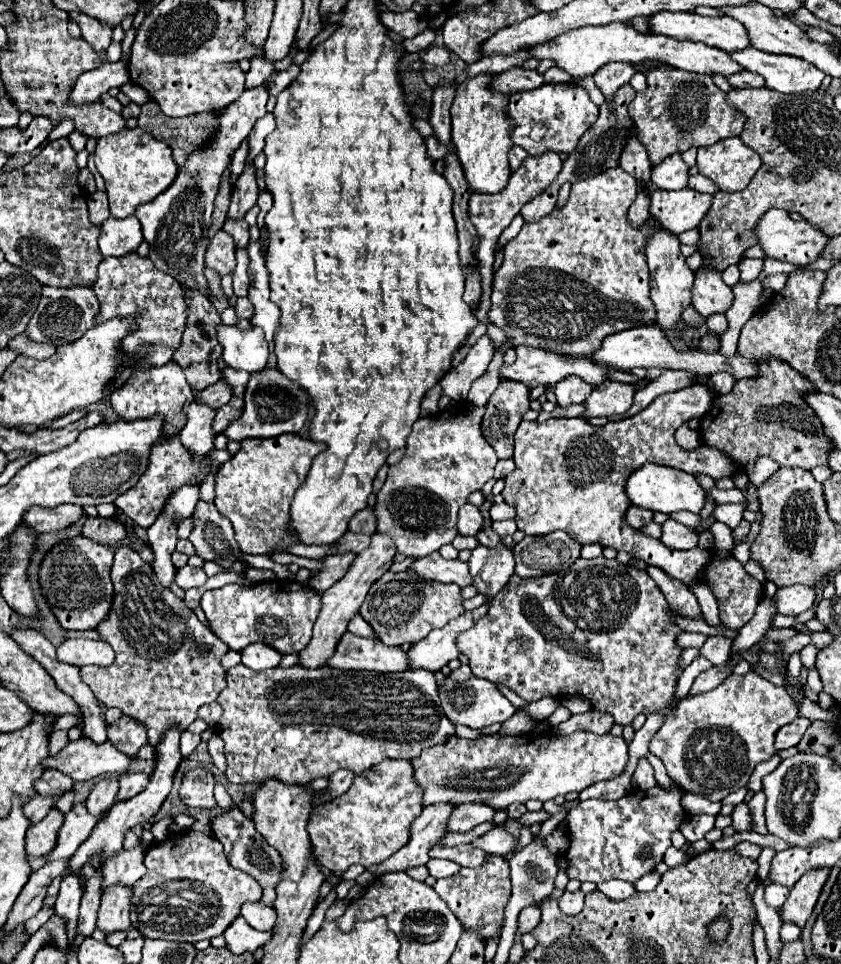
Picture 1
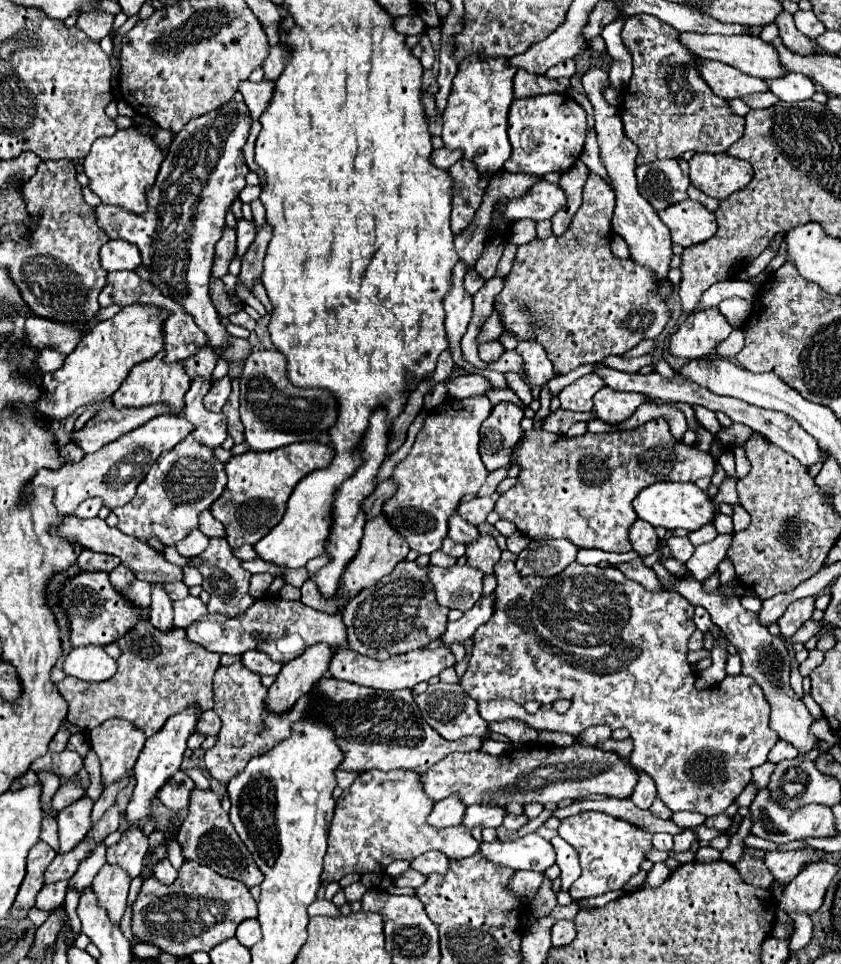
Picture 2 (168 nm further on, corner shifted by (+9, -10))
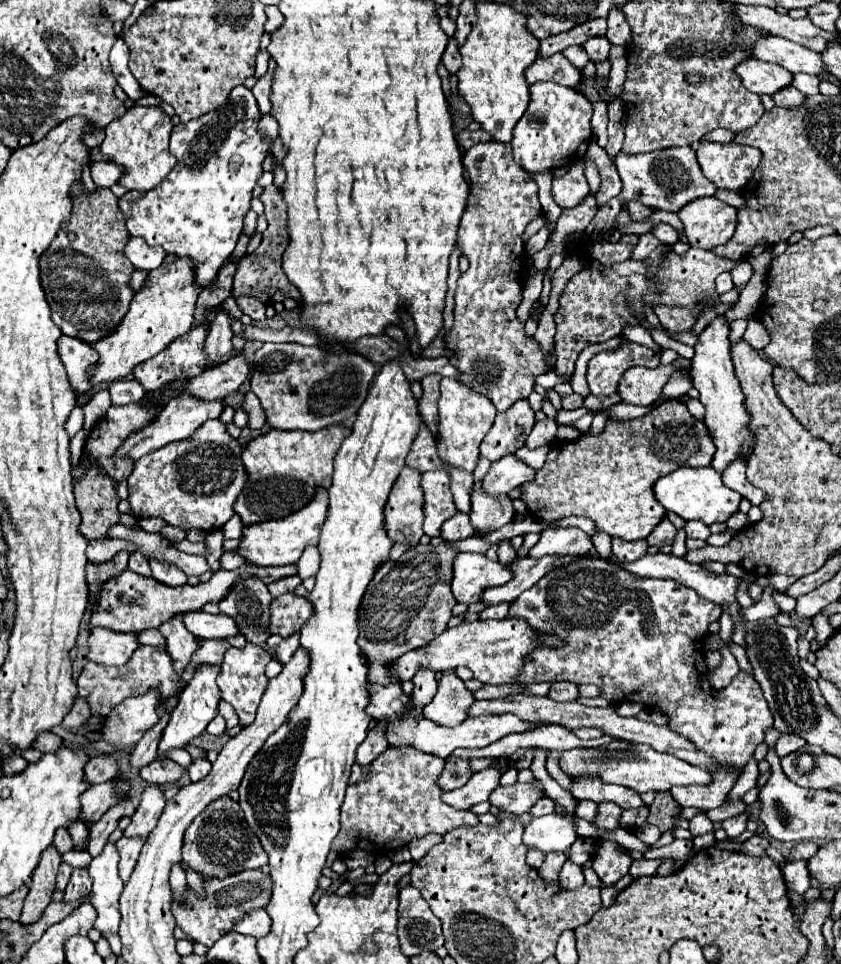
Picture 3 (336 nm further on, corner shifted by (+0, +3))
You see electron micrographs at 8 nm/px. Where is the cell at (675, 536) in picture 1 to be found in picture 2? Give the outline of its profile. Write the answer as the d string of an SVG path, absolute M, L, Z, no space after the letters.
M671 536L671 538L667 540L667 546L671 548L673 556L675 556L679 562L687 562L687 560L693 556L693 552L695 552L695 548L693 548L693 544L691 544L691 540L689 540L687 536L683 536L683 538Z

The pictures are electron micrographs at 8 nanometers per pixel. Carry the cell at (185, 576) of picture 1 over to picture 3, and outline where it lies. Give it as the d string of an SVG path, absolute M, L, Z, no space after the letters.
M150 561L150 569L152 569L152 577L156 581L160 581L164 585L170 585L170 587L178 587L178 585L184 585L188 581L184 571L180 571L178 567L160 563L160 561Z

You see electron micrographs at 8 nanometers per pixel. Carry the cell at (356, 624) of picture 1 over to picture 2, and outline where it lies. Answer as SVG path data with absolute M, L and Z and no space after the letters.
M259 598L245 614L237 618L227 618L223 614L201 616L187 628L187 638L217 654L243 654L247 650L261 650L269 654L271 660L285 664L317 642L325 642L329 646L347 646L347 628L341 616L313 610L303 602L287 602L283 598Z

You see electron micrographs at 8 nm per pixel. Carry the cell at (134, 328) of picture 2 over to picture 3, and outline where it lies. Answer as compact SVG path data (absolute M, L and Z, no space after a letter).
M178 259L176 263L168 263L166 267L162 265L156 271L150 271L144 287L134 293L130 309L118 327L110 335L90 343L100 359L88 369L88 383L92 387L100 383L114 383L132 373L136 365L164 351L174 339L186 335L186 331L190 331L194 325L194 309L200 291L202 289L192 283L192 267L188 267L188 259Z

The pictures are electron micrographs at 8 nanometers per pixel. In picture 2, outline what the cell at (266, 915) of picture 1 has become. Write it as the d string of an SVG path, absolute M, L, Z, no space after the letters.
M245 920L245 922L241 922L235 936L237 936L237 940L239 940L245 948L251 948L253 944L257 944L257 942L261 940L259 922L257 922L257 920Z

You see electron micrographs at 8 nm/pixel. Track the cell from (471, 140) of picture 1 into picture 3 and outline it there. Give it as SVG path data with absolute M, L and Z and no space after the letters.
M476 1L478 21L468 35L464 47L460 47L462 67L458 69L458 95L472 109L472 117L484 131L492 135L492 141L510 143L512 129L524 115L530 93L524 79L524 69L538 57L540 43L526 31L526 19L508 5L480 3Z

